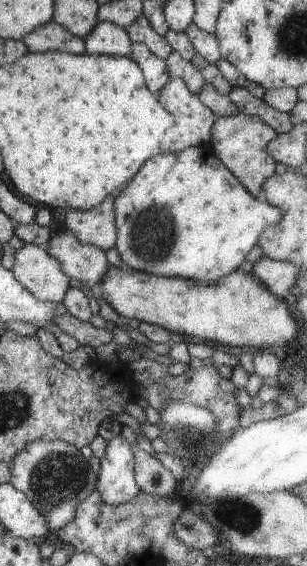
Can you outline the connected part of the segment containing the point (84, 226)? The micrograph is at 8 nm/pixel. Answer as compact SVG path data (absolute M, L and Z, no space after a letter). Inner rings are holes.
M105 199L101 205L87 211L68 209L66 219L67 230L77 240L107 251L115 247L118 241L117 213L113 199Z

